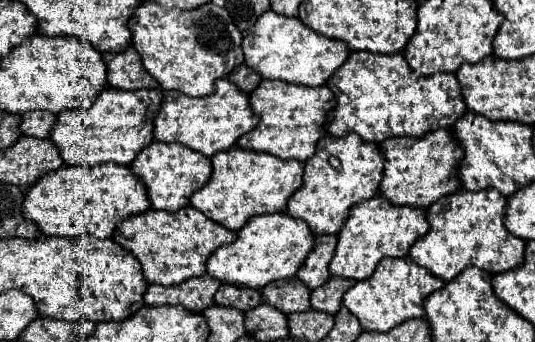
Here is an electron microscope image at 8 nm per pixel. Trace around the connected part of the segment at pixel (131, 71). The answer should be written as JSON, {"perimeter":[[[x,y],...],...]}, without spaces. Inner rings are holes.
{"perimeter":[[[132,46],[118,54],[112,52],[102,54],[102,60],[106,64],[108,86],[122,90],[138,90],[138,88],[160,90],[160,84],[152,80],[152,76],[148,76],[148,72],[142,68],[140,54]]]}

